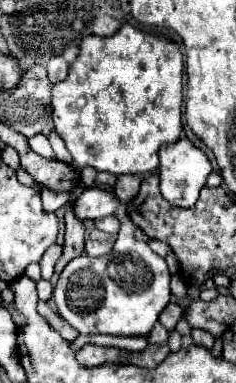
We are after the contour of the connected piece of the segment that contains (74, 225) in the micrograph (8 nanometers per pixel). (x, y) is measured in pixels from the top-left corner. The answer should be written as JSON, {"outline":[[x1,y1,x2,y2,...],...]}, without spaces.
{"outline":[[69,201,71,205,65,207,65,243,63,243,63,257,57,261,55,265,55,273,61,273,63,267,83,255,83,243,85,243,85,223,81,219,77,219,75,215,75,207,73,201]]}

